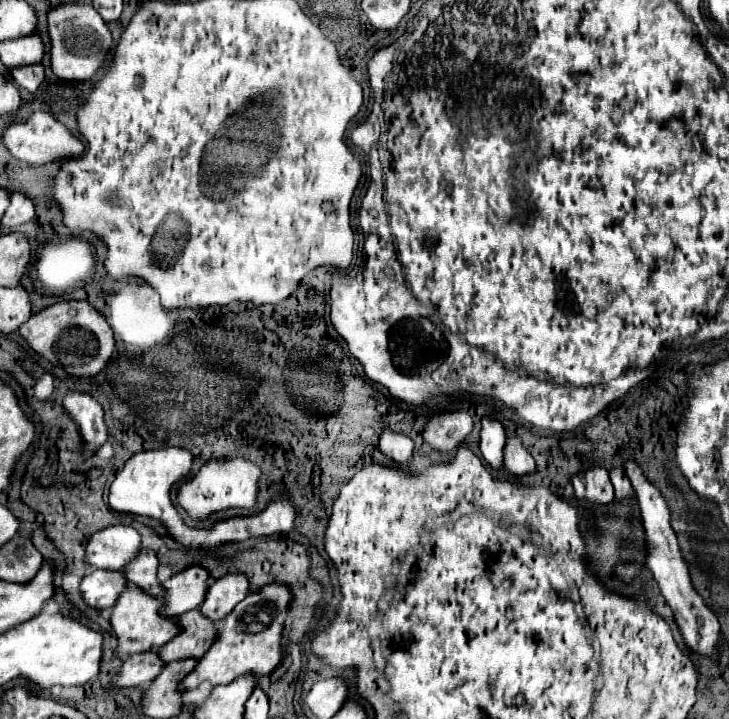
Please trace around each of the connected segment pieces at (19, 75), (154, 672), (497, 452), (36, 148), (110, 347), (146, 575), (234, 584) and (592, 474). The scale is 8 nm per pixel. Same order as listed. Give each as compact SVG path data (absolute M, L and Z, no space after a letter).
M43 64L11 68L9 72L11 72L15 84L19 88L25 88L27 92L37 92L37 88L41 86L41 82L45 80L45 68L43 68Z
M157 650L151 652L141 652L135 656L129 656L121 668L121 672L113 678L111 686L121 686L121 688L129 688L129 686L137 686L147 690L147 686L155 680L155 676L159 676L159 672L163 670L163 660L159 660Z
M485 418L483 420L483 430L481 430L481 454L483 458L491 464L493 470L501 470L503 464L503 448L505 448L505 428L501 422L493 420L493 418Z
M35 112L25 122L11 122L9 128L3 132L3 144L7 146L13 158L33 166L43 166L57 160L67 160L71 156L79 156L85 148L83 142L75 134L71 134L71 130L65 124L61 124L47 112Z
M61 300L33 314L21 328L21 336L47 362L61 366L69 376L97 376L113 358L115 340L105 316L87 300Z
M143 548L139 552L139 556L131 564L127 564L127 568L123 568L123 570L125 570L129 584L135 584L135 586L143 588L147 594L161 598L163 586L157 580L157 568L159 568L157 552Z
M227 574L217 578L205 596L201 612L219 622L249 594L249 578L245 574Z
M591 468L591 470L579 472L577 476L573 476L571 482L575 488L575 496L579 500L591 502L593 508L609 506L615 500L613 484L605 468Z

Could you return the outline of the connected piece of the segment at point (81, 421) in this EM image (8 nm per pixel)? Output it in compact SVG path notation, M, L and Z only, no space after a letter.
M69 392L63 398L63 408L79 424L85 444L85 458L107 442L107 426L103 406L89 392Z

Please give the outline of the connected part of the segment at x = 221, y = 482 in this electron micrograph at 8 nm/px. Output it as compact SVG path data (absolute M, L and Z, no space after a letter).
M221 458L211 460L205 468L199 470L191 480L187 480L179 490L179 504L189 510L193 518L205 518L211 512L227 508L253 508L257 496L257 480L261 470L257 464L245 458Z

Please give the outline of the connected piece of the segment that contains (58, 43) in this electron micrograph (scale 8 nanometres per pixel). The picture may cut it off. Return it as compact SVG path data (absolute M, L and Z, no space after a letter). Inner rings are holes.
M63 2L59 8L53 8L49 12L47 30L53 44L51 68L63 80L91 80L113 46L113 36L107 24L91 4Z

